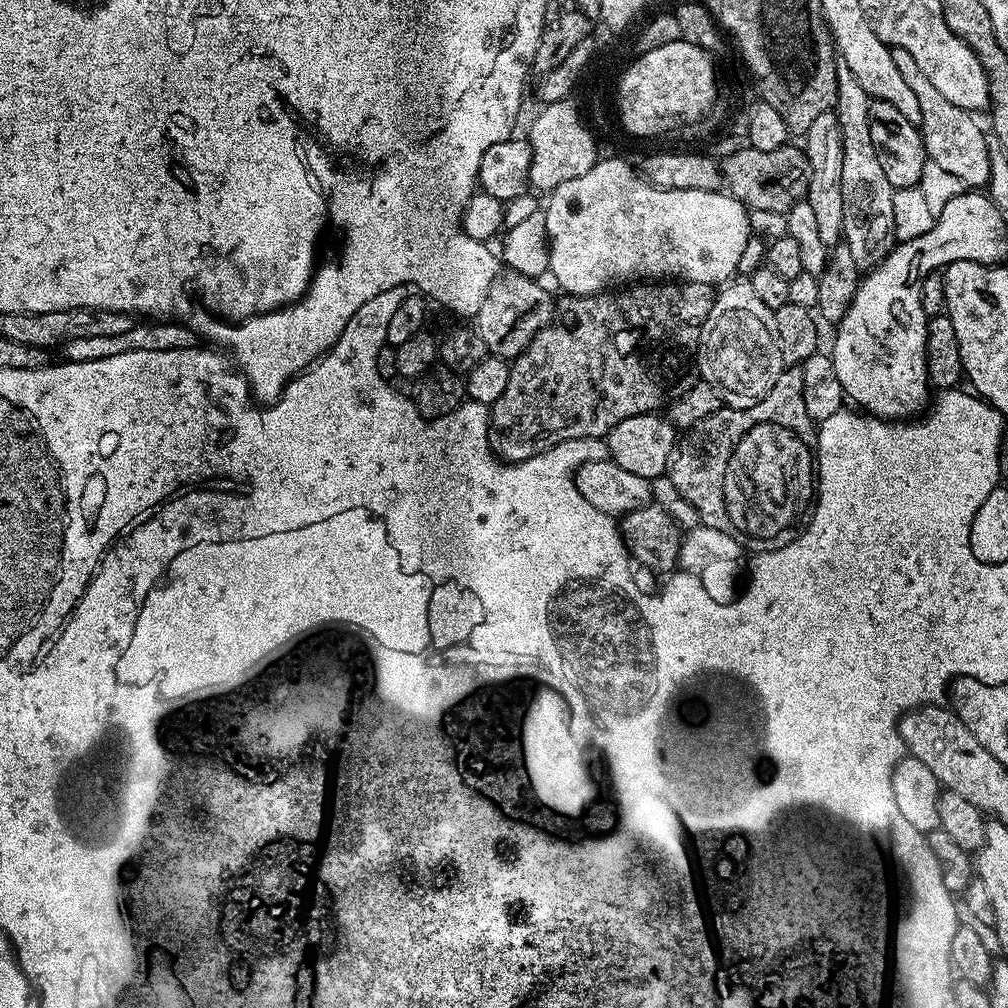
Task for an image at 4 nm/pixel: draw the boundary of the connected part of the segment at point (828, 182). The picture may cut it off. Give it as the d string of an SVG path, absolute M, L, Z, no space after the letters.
M835 111L818 114L810 130L803 133L802 151L808 158L806 199L818 221L818 235L830 246L841 243L844 234L842 214L842 130Z

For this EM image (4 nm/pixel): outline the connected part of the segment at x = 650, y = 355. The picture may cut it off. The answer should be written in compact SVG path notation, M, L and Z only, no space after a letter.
M644 282L639 286L628 286L623 290L605 290L596 293L595 296L569 296L561 295L554 304L554 319L548 327L542 329L537 336L526 346L526 350L510 364L510 382L506 382L506 390L498 397L498 402L490 405L488 414L488 444L492 451L505 462L525 460L531 456L537 456L567 440L579 442L595 441L607 437L608 431L618 422L622 422L631 416L655 413L686 390L690 390L698 383L698 361L696 359L696 347L700 344L700 327L706 322L706 314L710 314L712 304L716 300L716 292L713 285L702 282Z

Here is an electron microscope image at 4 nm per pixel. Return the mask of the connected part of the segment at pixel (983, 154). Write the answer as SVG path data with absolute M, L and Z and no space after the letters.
M892 48L894 66L898 66L898 71L902 78L906 78L906 83L910 85L910 90L914 90L914 95L918 97L918 110L922 114L922 122L918 126L924 137L924 149L928 151L928 159L933 160L942 170L954 174L969 189L980 190L985 187L992 173L992 163L990 162L990 140L984 137L984 132L975 124L973 113L967 112L964 108L954 106L954 102L946 102L942 94L932 83L922 70L918 70L918 62L906 50Z

